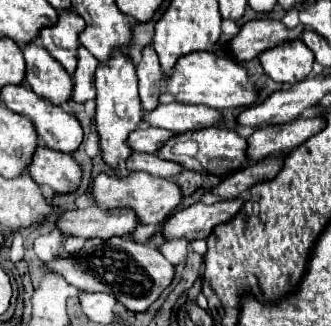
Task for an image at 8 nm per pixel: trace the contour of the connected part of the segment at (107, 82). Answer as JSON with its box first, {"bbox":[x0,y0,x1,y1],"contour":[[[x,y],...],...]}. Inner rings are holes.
{"bbox":[95,53,143,169],"contour":[[[115,53],[115,57],[111,57],[109,63],[99,65],[95,73],[95,87],[97,87],[95,125],[101,139],[101,157],[111,169],[117,169],[121,161],[127,161],[127,157],[133,153],[133,149],[127,143],[127,137],[133,129],[139,127],[143,117],[133,61],[123,53]]]}

